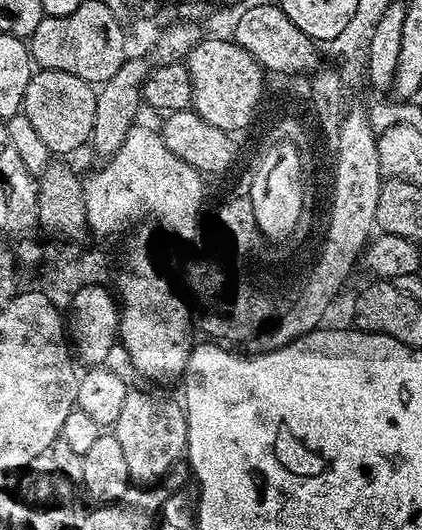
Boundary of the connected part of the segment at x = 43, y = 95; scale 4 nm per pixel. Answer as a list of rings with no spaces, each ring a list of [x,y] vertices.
[[[35,69],[28,80],[28,89],[20,113],[28,116],[32,128],[44,140],[51,155],[66,156],[89,143],[92,124],[96,124],[97,89],[91,83],[72,76],[72,72]]]

